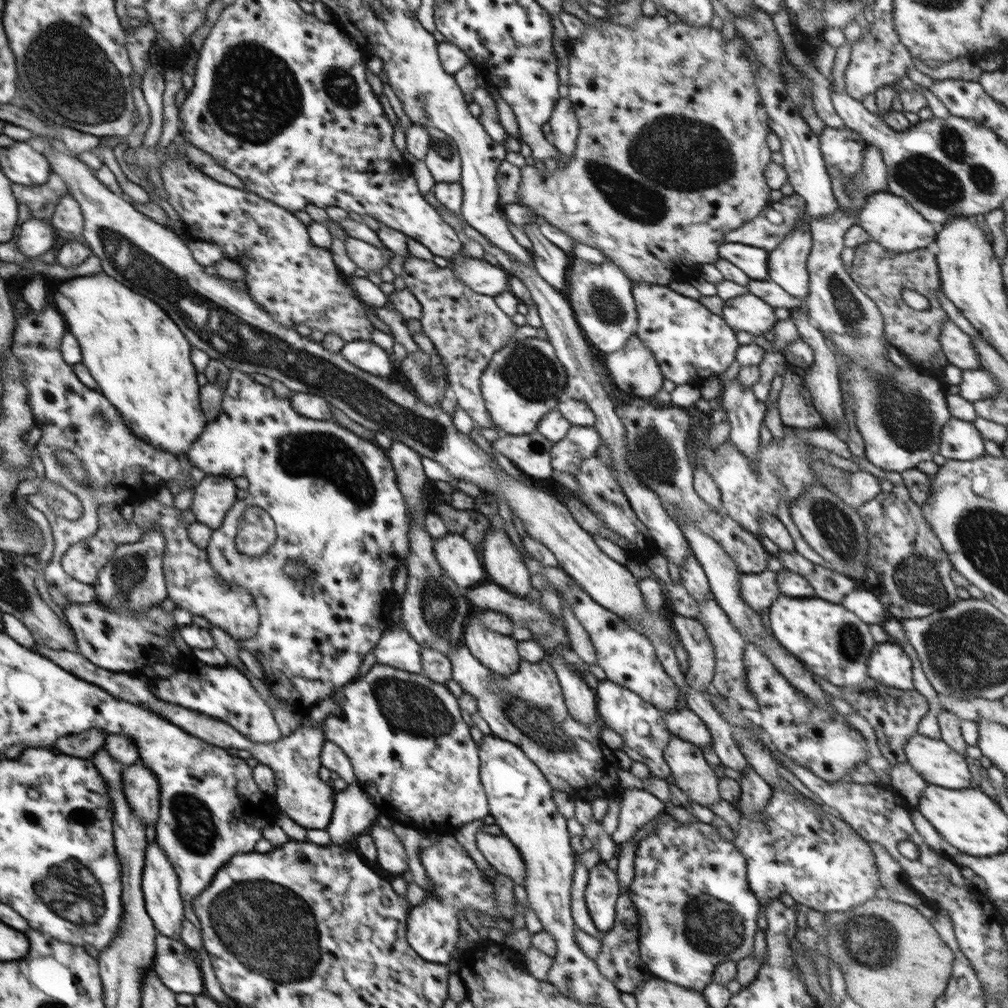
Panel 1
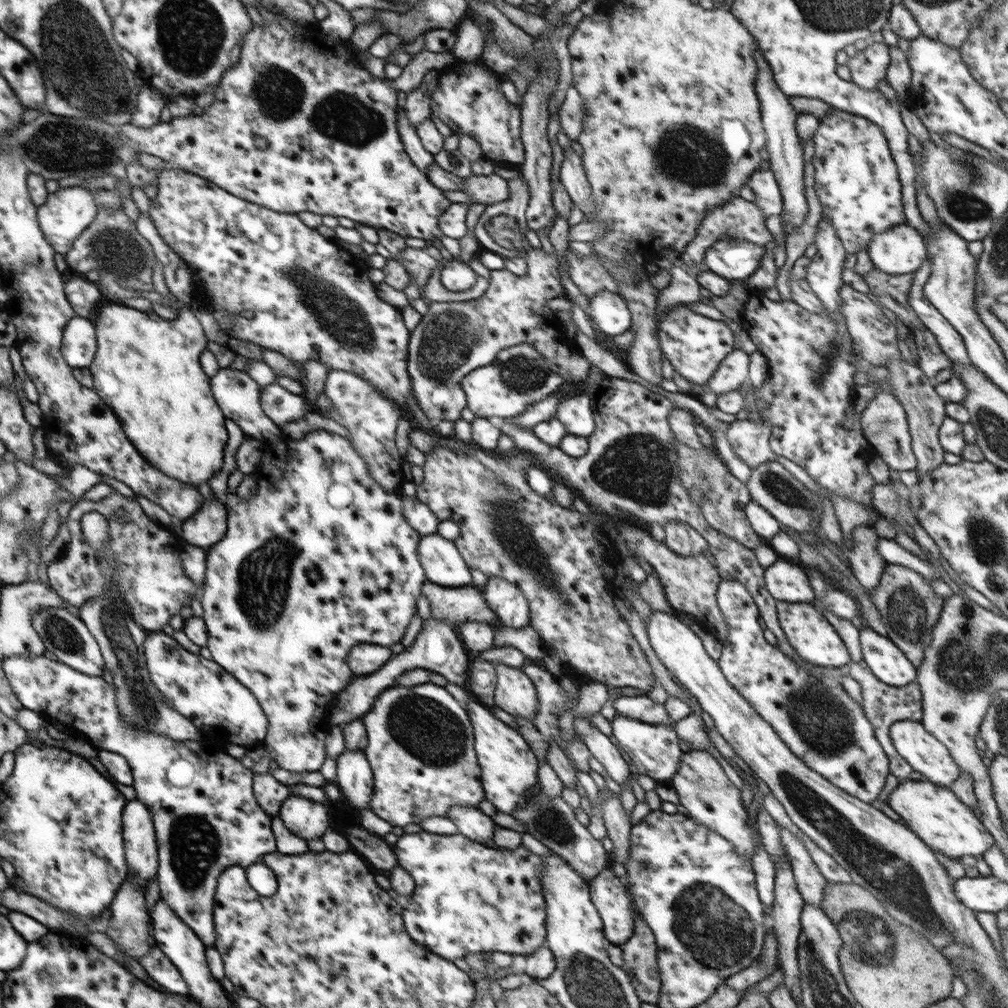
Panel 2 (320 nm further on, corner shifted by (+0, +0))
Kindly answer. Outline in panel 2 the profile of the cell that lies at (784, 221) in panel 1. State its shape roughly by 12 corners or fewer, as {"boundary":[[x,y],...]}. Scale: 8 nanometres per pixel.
{"boundary":[[740,196],[710,208],[684,248],[685,270],[726,238],[774,241],[764,213]]}

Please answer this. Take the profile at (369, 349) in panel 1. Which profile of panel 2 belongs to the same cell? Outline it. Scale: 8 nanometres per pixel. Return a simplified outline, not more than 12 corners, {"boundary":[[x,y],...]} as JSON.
{"boundary":[[331,370],[328,418],[370,477],[402,496],[401,409],[362,376]]}

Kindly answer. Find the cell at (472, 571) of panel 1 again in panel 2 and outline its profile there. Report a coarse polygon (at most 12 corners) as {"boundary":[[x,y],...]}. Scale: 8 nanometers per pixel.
{"boundary":[[437,532],[417,546],[426,582],[472,584],[471,568],[453,541]]}

